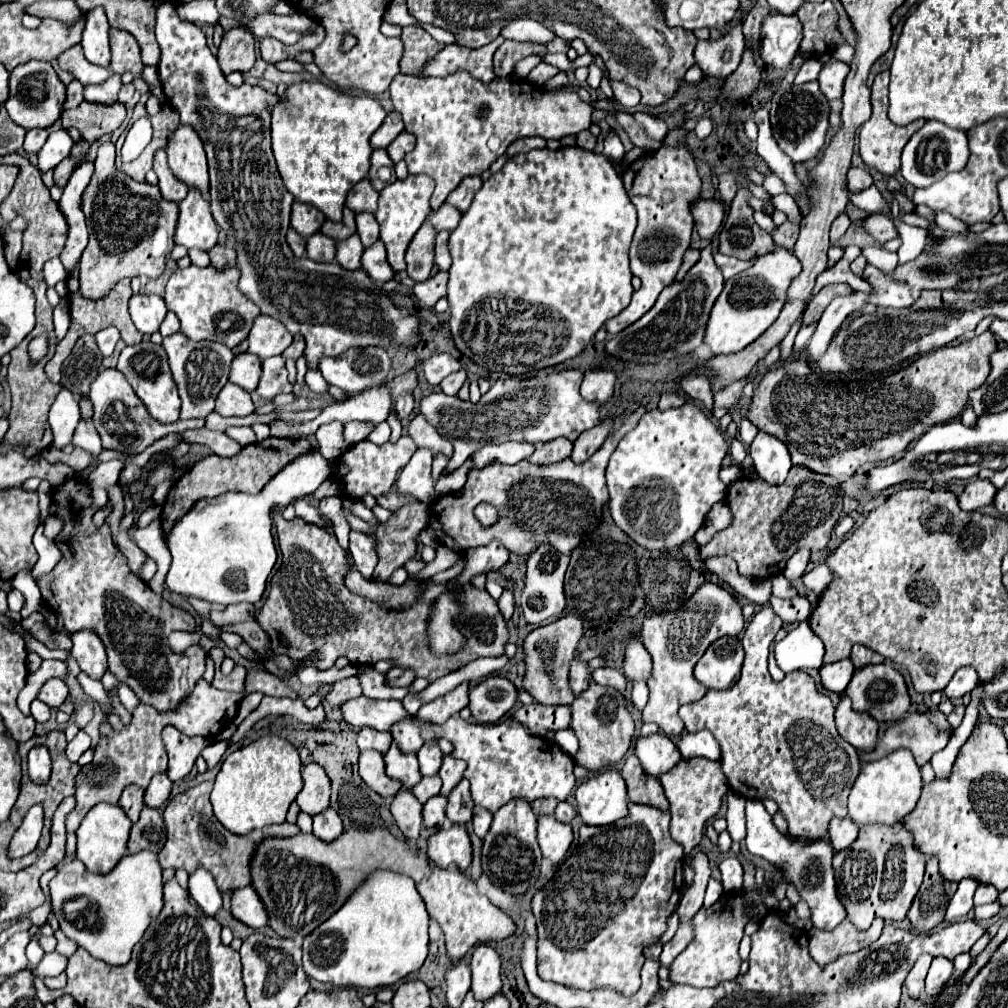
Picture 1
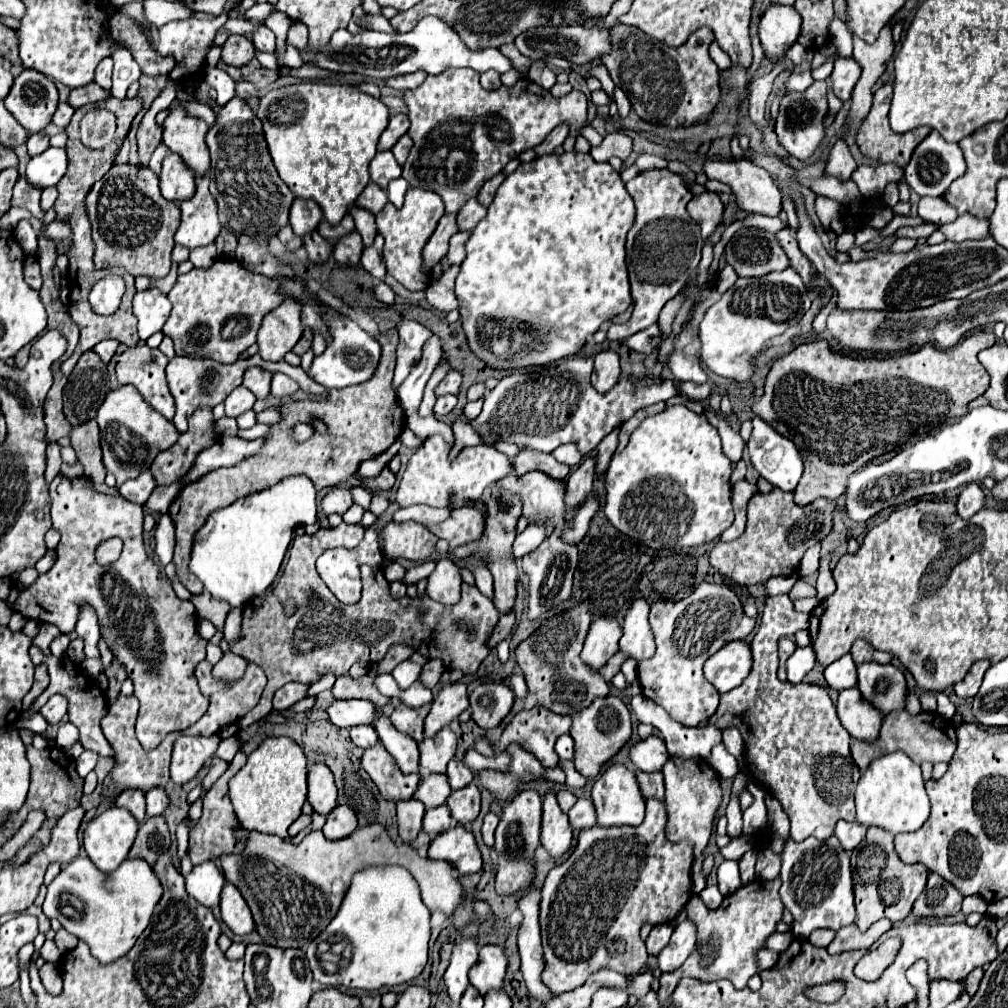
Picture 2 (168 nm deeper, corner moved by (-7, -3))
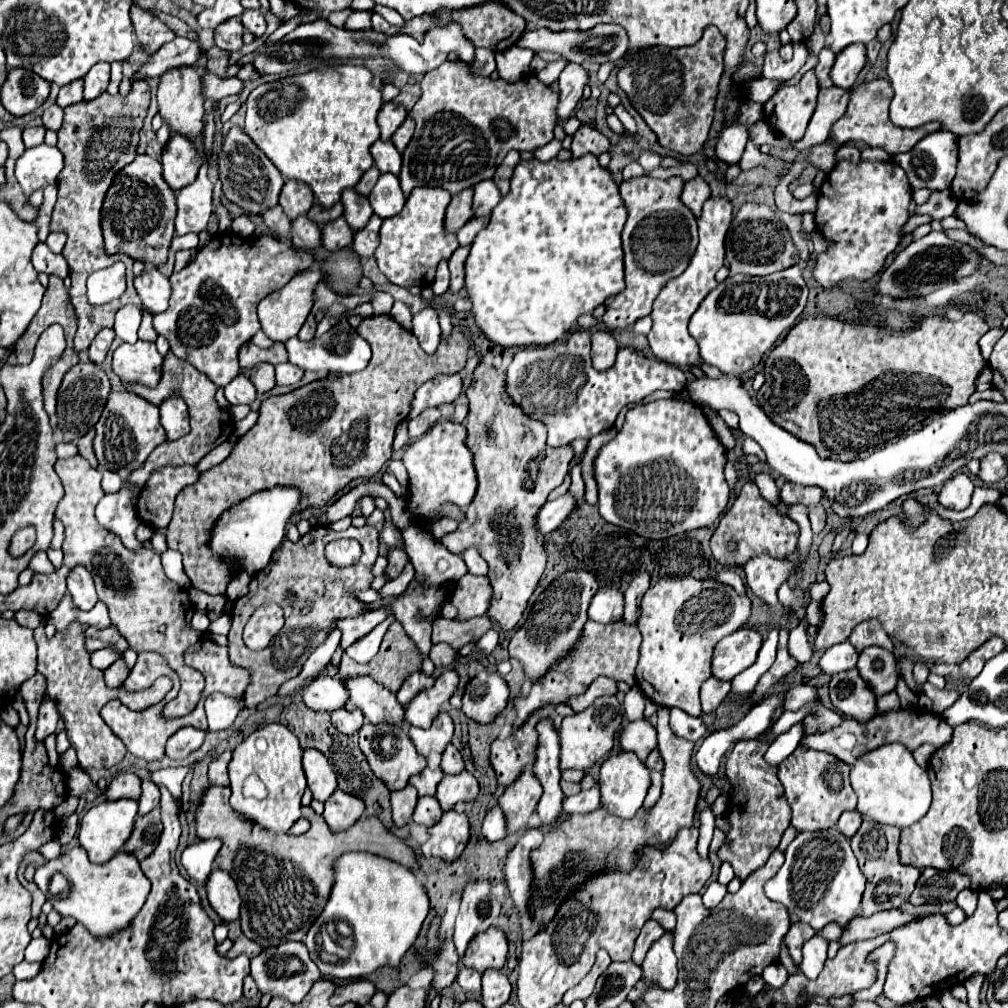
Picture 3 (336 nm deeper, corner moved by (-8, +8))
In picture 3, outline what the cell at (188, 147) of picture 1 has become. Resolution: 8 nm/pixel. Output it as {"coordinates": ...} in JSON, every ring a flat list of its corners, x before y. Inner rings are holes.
{"coordinates":[[181,66,161,74,159,88,157,88,157,102,159,102,161,118,171,126,175,134,183,134,185,138,193,138,201,134,205,108,203,108,203,96,201,96,201,74,195,68]]}

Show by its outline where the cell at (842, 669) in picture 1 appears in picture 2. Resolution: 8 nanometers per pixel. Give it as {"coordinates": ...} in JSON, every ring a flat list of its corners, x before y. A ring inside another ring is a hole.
{"coordinates":[[844,655,842,659,828,665,824,671,824,677,826,677,828,687,834,691,844,691,844,689,856,687,858,673,856,673,856,663,854,663,852,655]]}

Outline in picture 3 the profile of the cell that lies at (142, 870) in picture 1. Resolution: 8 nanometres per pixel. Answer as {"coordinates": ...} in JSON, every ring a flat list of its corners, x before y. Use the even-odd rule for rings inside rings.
{"coordinates":[[75,846,61,856,47,860,43,866,37,866,35,870,35,884,41,888,41,892,47,896,47,900,53,904,53,908,61,916,71,916,77,922,81,922,93,936,107,938,115,930,123,930,129,926,129,922,135,918,135,914,141,910,149,890,151,882,147,876,143,876,139,868,139,860,127,852,117,852,111,860,103,864,93,864,87,858,85,848],[59,872,69,882,69,894,65,898,53,898,49,894,49,882,51,876]]}

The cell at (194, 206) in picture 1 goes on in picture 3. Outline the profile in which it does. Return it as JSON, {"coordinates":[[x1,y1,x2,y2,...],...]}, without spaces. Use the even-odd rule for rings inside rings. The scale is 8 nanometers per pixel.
{"coordinates":[[207,164,201,166,197,180,177,192,177,218,175,234,183,236,189,232,203,232,213,212,211,204,213,184,207,178]]}

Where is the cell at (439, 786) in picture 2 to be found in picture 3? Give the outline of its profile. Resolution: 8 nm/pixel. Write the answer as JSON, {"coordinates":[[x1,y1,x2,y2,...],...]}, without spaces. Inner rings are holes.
{"coordinates":[[425,768,423,772,411,776,409,784,417,788,419,796,435,796,435,790,437,790,437,784,441,782,441,778,443,778,441,768,437,768,437,770]]}

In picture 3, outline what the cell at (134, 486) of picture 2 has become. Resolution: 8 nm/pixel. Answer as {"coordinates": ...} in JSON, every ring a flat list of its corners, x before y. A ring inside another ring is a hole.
{"coordinates":[[121,488,115,494,107,494,99,500,97,508,95,508,95,518,97,522,115,532,121,542,125,544,125,548,137,552,143,548,143,544,135,538,135,530,141,524,141,520,137,518,133,500,137,496,135,488]]}

